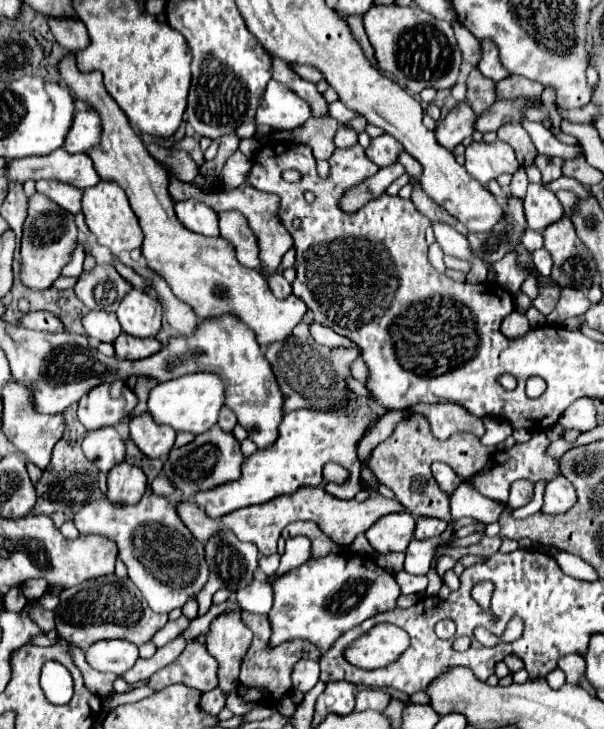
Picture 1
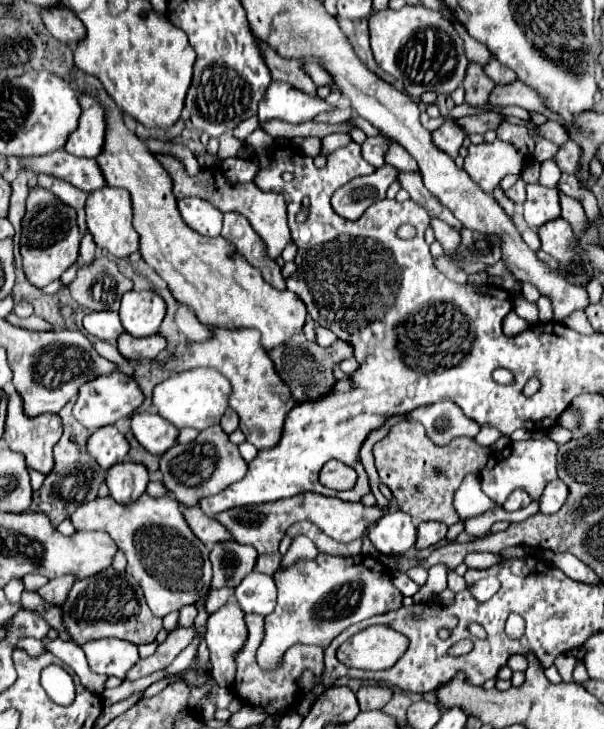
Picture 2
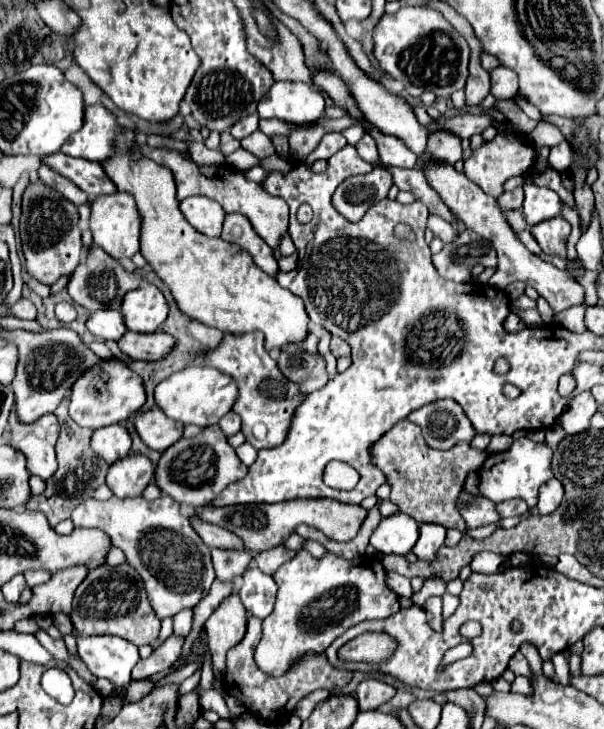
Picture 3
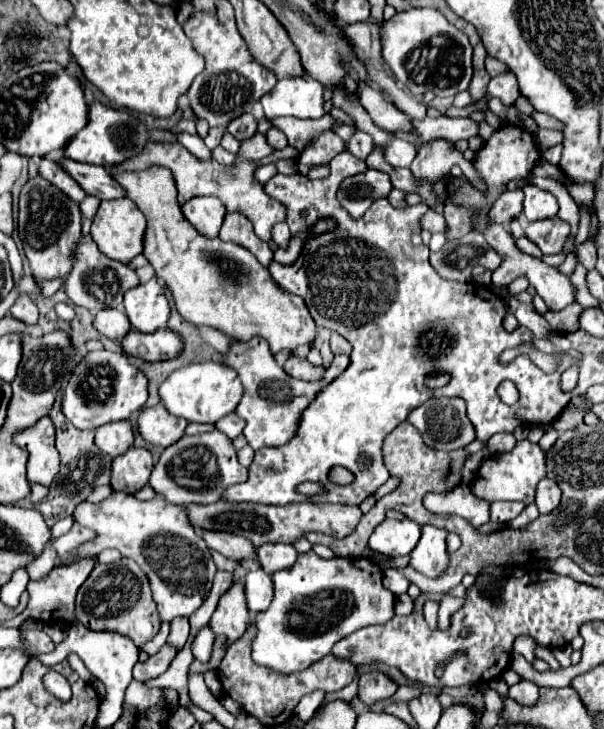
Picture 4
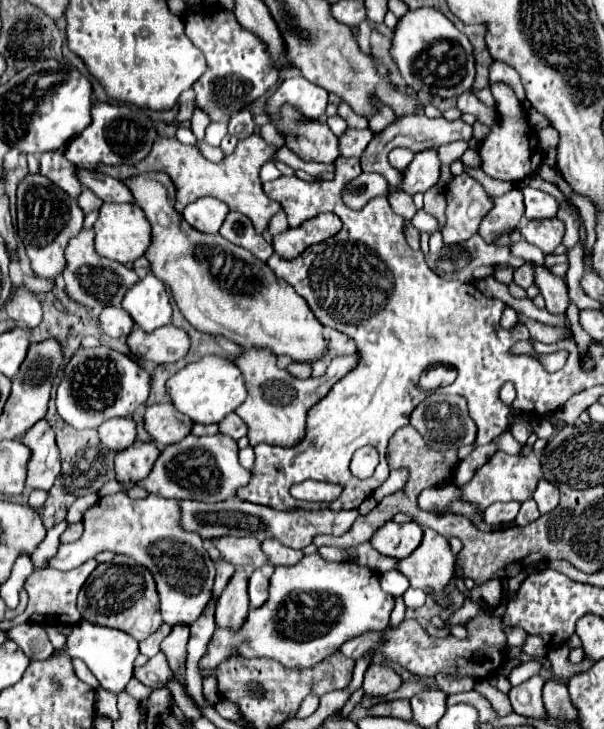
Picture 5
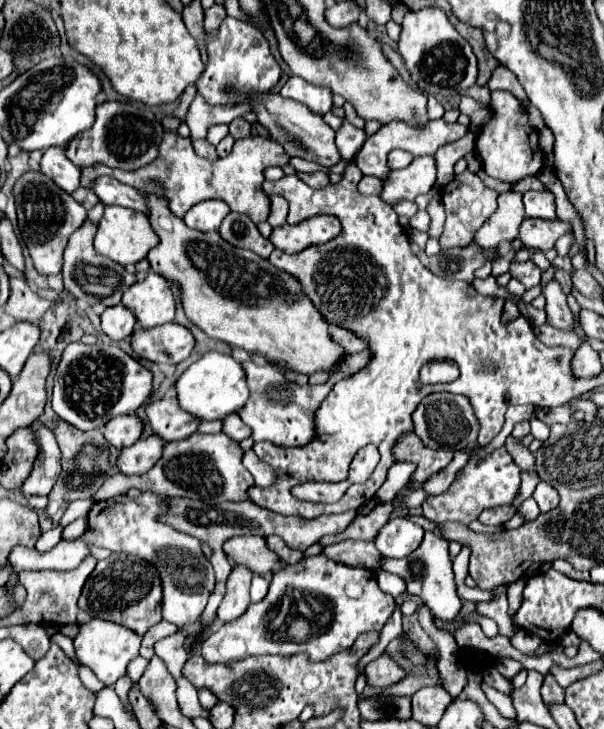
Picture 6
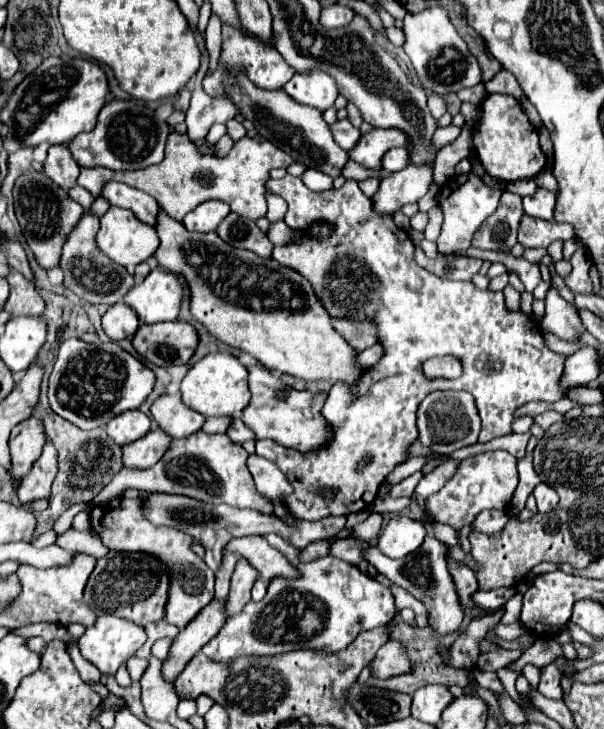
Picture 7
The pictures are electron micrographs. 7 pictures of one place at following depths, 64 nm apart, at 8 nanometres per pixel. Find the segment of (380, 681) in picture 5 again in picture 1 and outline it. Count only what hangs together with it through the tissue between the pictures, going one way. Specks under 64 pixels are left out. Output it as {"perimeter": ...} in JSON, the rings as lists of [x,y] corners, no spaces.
{"perimeter":[[[362,690],[356,694],[356,710],[374,710],[384,712],[384,708],[390,702],[390,694],[384,690]]]}

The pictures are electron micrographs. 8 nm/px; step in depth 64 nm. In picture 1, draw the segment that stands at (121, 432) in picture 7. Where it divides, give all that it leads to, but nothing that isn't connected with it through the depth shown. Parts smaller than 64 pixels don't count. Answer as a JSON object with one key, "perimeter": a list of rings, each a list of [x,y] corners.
{"perimeter":[[[112,426],[88,432],[82,442],[82,450],[84,450],[84,456],[100,472],[108,472],[116,464],[124,462],[124,452],[126,452],[122,438],[118,436],[116,428],[112,428]]]}

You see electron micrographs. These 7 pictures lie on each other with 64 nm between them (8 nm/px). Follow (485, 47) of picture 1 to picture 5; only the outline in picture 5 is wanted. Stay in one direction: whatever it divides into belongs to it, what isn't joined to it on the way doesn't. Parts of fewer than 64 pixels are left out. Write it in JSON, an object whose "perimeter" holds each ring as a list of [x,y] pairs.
{"perimeter":[[[494,82],[494,84],[490,84],[490,90],[492,90],[492,96],[496,98],[496,104],[498,104],[500,122],[496,126],[492,126],[492,132],[482,140],[482,144],[478,148],[480,168],[496,180],[518,182],[518,180],[534,174],[542,164],[542,150],[538,146],[536,130],[528,124],[526,114],[520,106],[520,100],[516,98],[514,90],[508,84]]]}

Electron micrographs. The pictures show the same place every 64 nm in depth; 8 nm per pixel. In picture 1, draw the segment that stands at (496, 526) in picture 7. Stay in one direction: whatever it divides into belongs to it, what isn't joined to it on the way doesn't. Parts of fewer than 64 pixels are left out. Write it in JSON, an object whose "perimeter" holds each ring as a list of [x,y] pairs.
{"perimeter":[[[516,480],[510,488],[508,506],[512,506],[512,508],[526,506],[532,500],[532,494],[534,494],[534,484],[530,480]]]}

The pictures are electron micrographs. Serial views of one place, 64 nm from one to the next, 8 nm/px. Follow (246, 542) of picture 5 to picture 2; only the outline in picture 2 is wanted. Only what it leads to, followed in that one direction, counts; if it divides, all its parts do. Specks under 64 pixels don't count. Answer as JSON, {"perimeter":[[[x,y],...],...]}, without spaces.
{"perimeter":[[[198,506],[184,508],[182,514],[184,514],[184,520],[188,522],[190,530],[192,530],[204,544],[214,544],[216,540],[232,538],[232,534],[230,534],[222,524],[218,524],[214,518],[206,516]]]}

